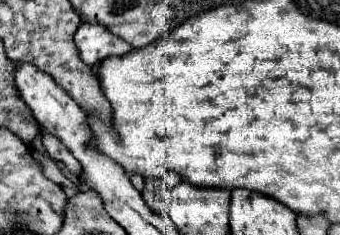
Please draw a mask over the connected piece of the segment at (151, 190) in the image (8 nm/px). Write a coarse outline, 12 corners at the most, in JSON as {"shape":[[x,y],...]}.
{"shape":[[167,173],[145,181],[143,199],[161,215],[169,213],[171,189],[181,177]]}

